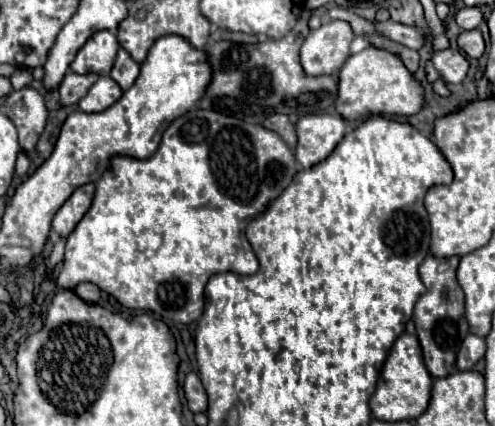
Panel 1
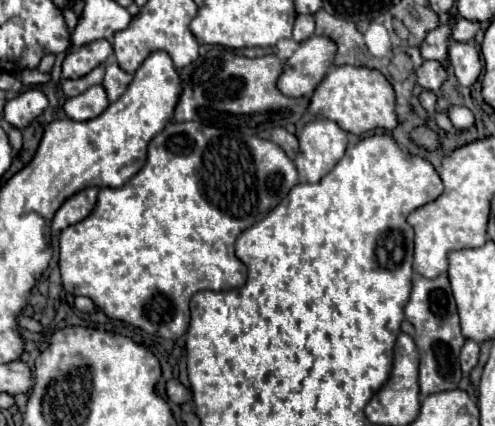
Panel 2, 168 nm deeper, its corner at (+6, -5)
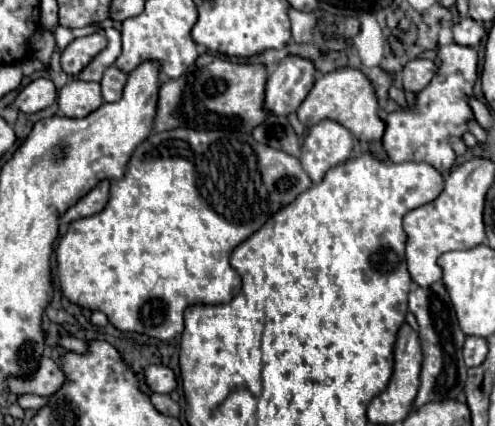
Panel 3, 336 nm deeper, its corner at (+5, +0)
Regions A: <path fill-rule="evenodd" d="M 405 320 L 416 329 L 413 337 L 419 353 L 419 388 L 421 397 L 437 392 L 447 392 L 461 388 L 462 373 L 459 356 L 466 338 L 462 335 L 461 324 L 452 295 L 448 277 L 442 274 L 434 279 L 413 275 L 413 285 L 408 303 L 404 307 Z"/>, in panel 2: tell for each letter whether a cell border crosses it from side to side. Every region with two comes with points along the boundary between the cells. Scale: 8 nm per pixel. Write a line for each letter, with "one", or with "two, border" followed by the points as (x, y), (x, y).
A: one

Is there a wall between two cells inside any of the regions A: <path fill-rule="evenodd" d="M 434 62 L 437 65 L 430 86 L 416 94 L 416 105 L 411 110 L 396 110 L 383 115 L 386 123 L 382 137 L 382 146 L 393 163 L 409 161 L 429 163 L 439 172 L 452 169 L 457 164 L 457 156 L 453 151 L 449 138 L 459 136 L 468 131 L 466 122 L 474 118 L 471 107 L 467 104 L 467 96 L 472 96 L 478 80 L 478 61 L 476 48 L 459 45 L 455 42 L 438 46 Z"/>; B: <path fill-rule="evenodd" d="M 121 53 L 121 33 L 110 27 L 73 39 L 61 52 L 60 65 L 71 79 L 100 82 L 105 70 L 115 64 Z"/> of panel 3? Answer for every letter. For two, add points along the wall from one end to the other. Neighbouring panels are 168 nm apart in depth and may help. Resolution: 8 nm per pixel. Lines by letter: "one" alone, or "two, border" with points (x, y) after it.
A: one
B: two, border (103, 31), (107, 39), (106, 45), (75, 77)

